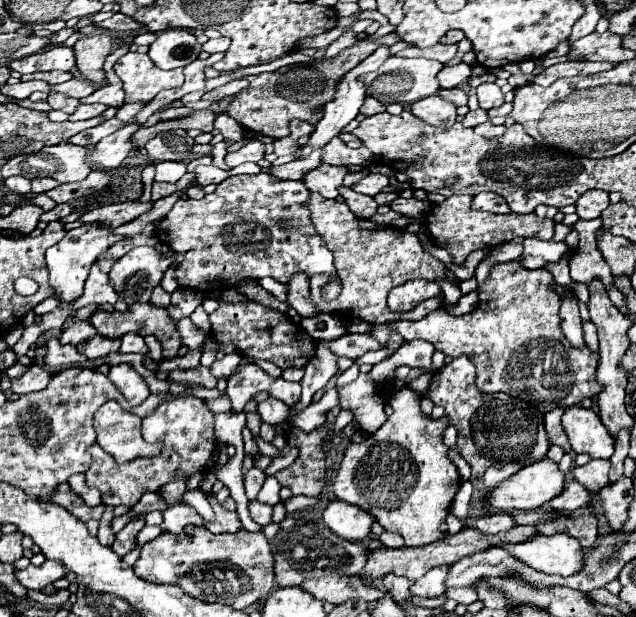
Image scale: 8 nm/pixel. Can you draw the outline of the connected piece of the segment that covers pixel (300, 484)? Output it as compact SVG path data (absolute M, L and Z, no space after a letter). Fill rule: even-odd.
M300 429L288 431L288 443L296 443L300 449L298 459L288 467L276 473L276 479L282 487L288 487L294 495L316 497L324 485L326 459L322 451L322 441L326 437L326 429L314 429L312 433L304 433Z

